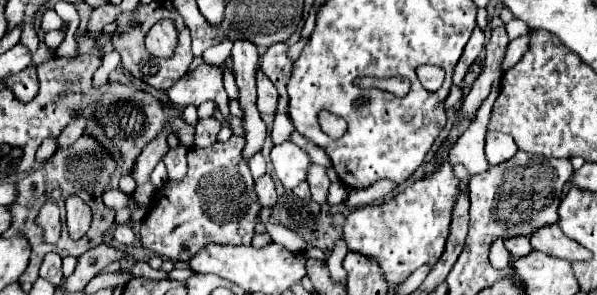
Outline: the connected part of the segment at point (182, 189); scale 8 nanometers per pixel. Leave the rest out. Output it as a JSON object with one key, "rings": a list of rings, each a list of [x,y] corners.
{"rings":[[[231,137],[227,143],[215,143],[207,149],[191,147],[187,153],[189,171],[187,177],[181,183],[169,181],[159,193],[157,201],[147,213],[147,217],[141,221],[141,245],[145,249],[151,249],[159,255],[169,257],[171,261],[189,261],[201,247],[207,247],[209,243],[217,245],[251,245],[255,219],[259,215],[259,203],[257,195],[253,191],[253,179],[249,173],[247,163],[241,159],[245,139],[243,137]]]}

